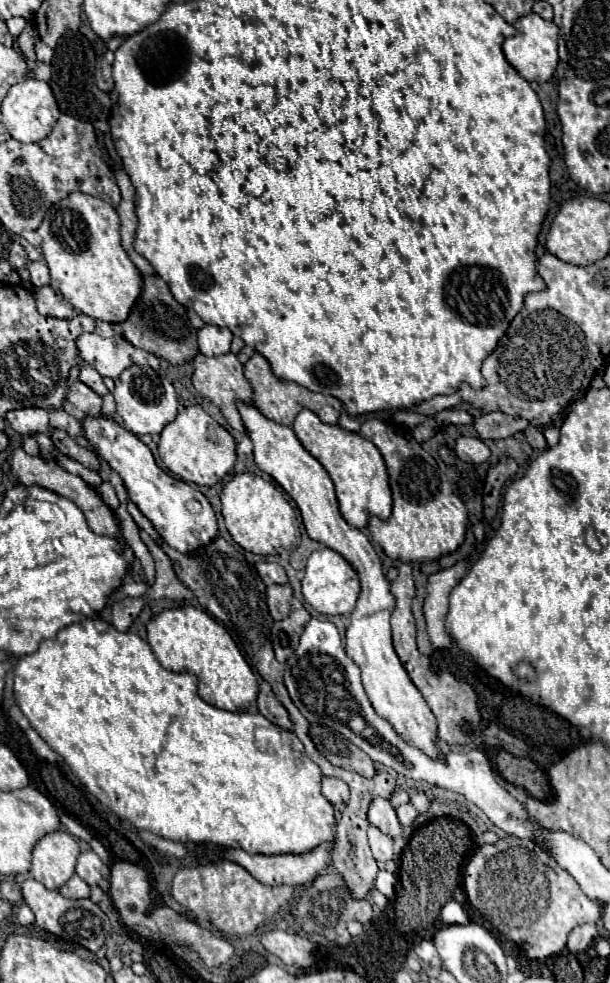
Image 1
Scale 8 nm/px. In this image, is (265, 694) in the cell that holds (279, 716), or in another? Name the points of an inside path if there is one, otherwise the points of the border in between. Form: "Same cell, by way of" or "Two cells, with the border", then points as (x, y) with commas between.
Same cell, by way of (271, 706)

